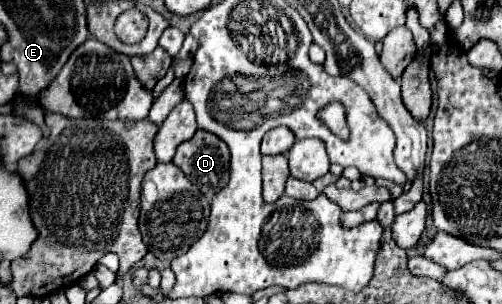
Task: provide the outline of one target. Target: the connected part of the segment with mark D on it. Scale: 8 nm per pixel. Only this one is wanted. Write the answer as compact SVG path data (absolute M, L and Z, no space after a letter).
M202 129L176 149L172 161L208 199L226 187L230 179L228 145L214 133Z

